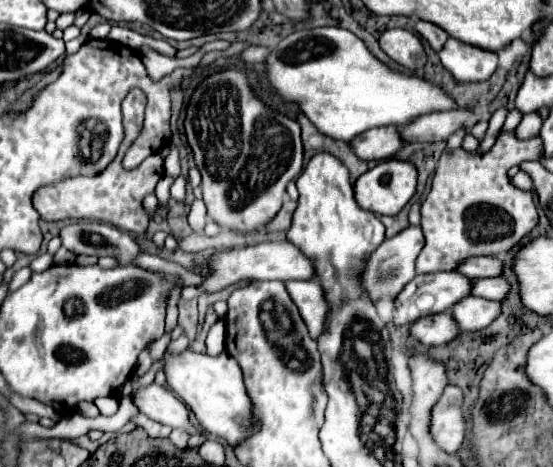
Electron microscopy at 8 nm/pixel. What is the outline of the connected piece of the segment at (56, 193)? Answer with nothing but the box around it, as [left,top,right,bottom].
[34,89,162,235]

